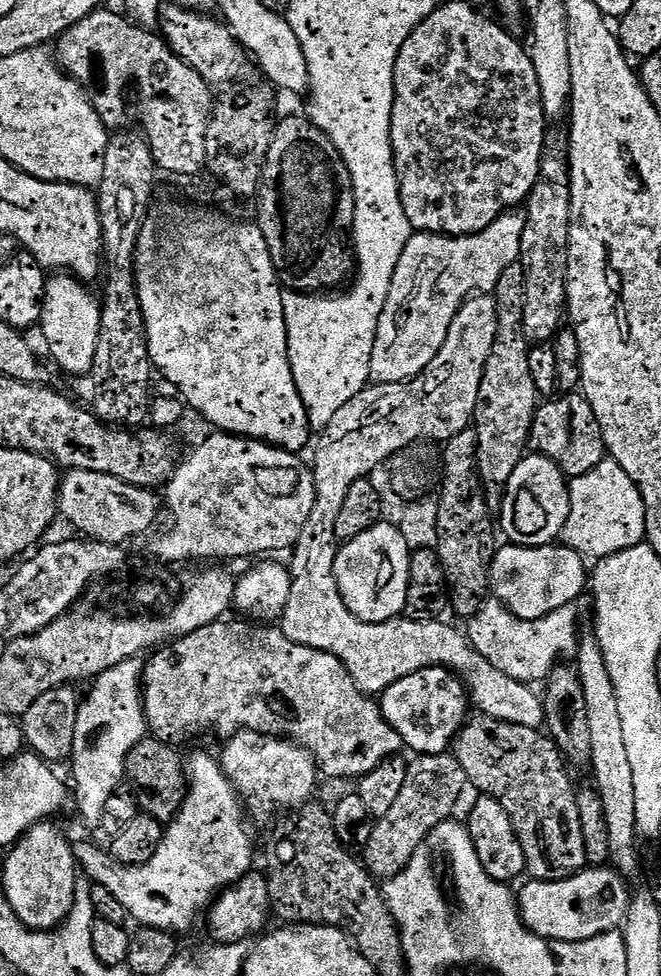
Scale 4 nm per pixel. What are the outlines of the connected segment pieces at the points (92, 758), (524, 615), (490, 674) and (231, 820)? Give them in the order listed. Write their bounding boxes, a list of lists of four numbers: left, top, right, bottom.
[[70,658,149,828],[491,543,589,620],[278,294,546,730],[72,752,253,934]]

